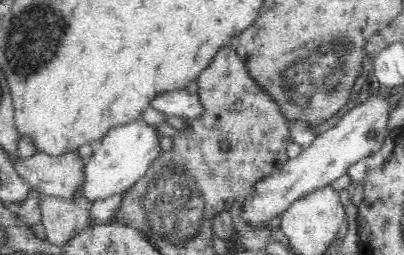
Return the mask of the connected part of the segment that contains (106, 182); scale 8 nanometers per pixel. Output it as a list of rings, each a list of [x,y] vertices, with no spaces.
[[[141,119],[111,127],[107,135],[94,144],[91,157],[83,159],[80,187],[71,193],[72,201],[89,207],[94,201],[129,190],[152,170],[153,161],[161,151],[158,130]]]

